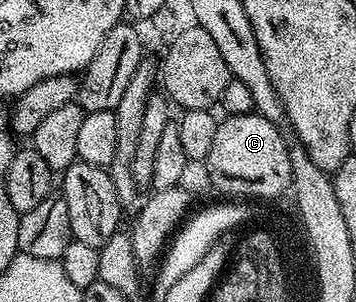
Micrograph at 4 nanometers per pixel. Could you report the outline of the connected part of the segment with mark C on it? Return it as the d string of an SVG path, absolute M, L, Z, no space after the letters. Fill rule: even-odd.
M254 111L224 116L205 162L212 183L235 199L242 193L271 193L275 199L282 198L291 183L291 160L288 142L283 142L279 133L282 133L280 126L269 123L269 119Z

